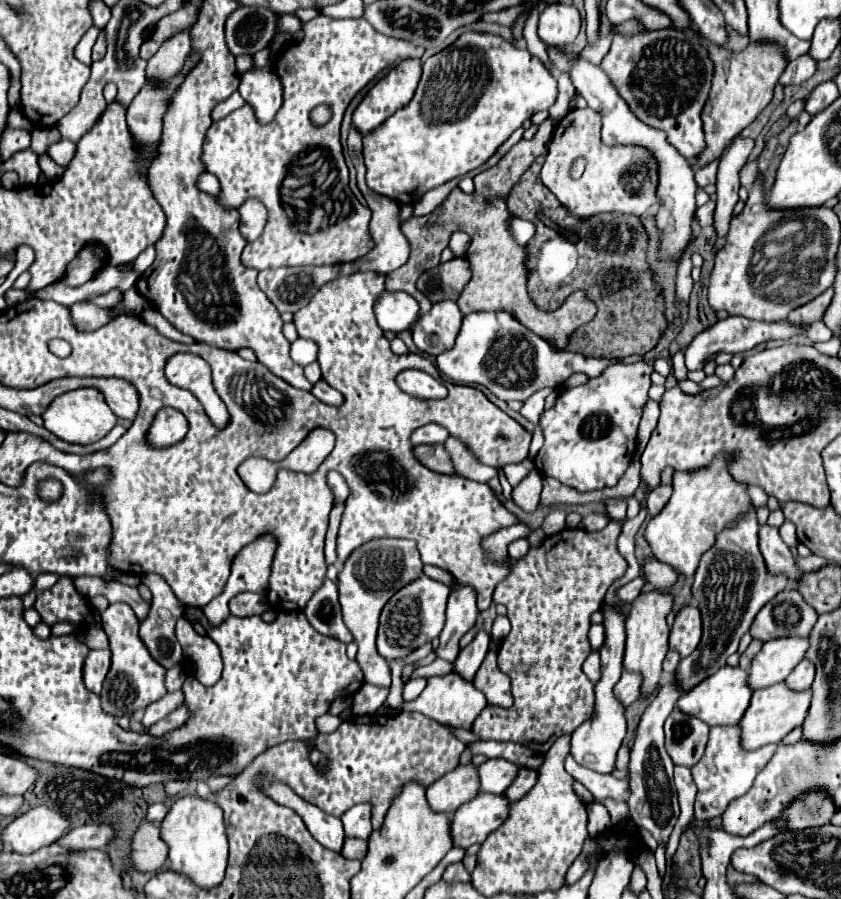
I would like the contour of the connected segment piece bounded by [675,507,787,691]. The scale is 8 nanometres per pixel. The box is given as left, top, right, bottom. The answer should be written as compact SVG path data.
M751 507L751 511L747 511L747 515L739 519L739 523L735 523L735 527L723 529L715 537L713 547L701 557L691 593L693 599L697 599L697 607L701 611L703 637L699 649L695 649L695 653L691 653L689 657L681 659L675 671L683 691L693 689L705 677L721 669L725 665L725 659L737 651L739 639L749 631L751 621L755 619L759 609L787 587L787 579L783 579L783 575L771 575L765 571L763 563L749 561L749 547L759 547L757 529L759 523L755 517L755 507Z

